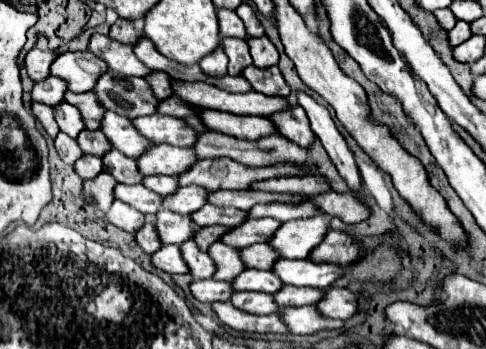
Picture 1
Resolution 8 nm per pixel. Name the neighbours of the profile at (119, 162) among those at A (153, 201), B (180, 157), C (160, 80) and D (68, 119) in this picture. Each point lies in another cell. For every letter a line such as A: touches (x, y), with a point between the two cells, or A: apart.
A: touches (130, 184)
B: touches (139, 168)
C: apart
D: apart

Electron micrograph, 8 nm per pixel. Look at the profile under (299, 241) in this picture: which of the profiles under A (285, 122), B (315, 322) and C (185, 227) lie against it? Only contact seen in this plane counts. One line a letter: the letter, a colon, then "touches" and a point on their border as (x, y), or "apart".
A: apart
B: apart
C: apart

